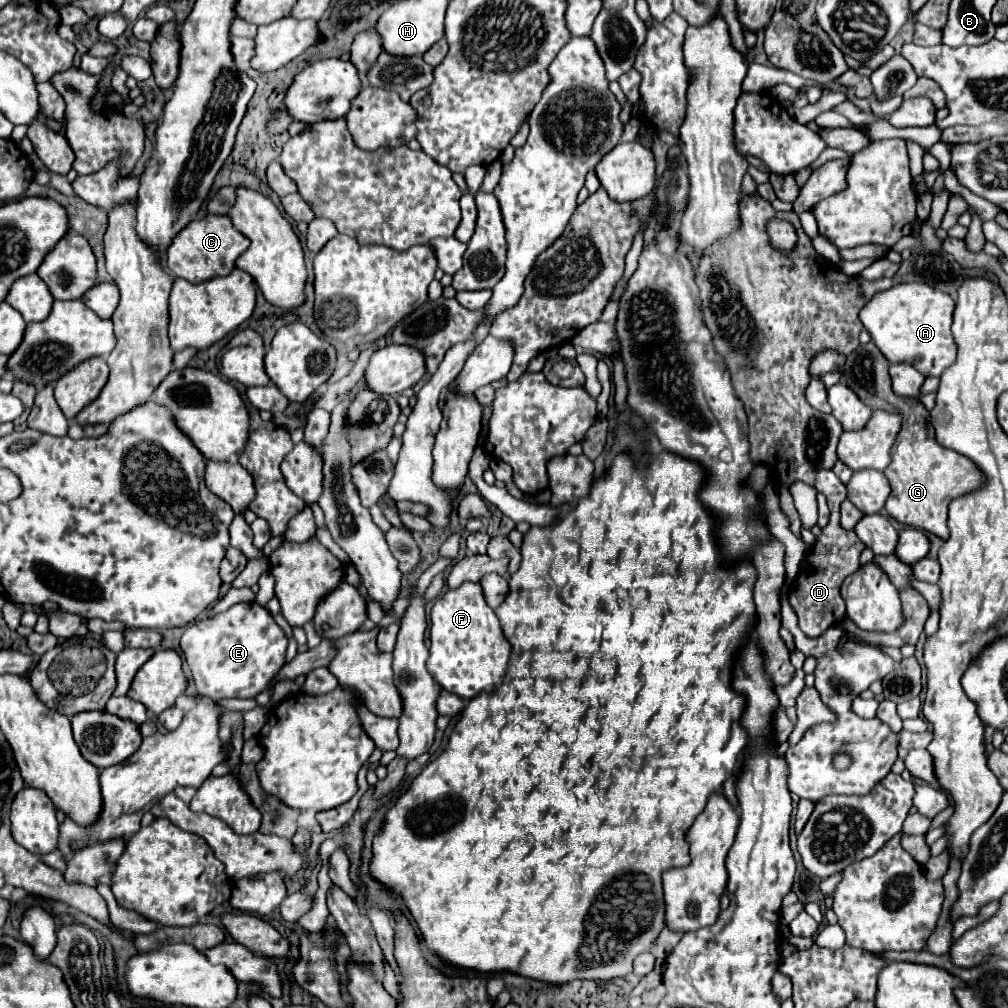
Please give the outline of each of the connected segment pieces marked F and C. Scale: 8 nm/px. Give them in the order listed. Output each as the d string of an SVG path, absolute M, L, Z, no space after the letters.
M464 582L460 588L448 590L436 600L430 612L430 642L426 668L444 690L472 700L502 682L510 658L510 642L504 638L494 610L486 606L480 584Z
M208 214L204 218L192 220L166 250L166 266L176 278L184 278L190 284L200 284L216 276L226 276L234 270L236 258L250 246L250 240L242 236L230 222L228 216Z

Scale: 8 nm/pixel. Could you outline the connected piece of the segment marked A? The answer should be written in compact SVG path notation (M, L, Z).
M909 282L878 292L862 308L860 320L888 362L906 362L920 370L920 374L938 378L948 366L952 366L958 352L950 332L952 312L954 300L948 294L934 290L924 282Z

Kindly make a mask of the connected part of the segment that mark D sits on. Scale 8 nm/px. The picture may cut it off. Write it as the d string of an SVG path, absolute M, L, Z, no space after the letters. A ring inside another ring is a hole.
M818 470L816 474L816 490L820 490L828 498L830 508L830 522L822 528L820 536L816 536L814 546L806 552L802 564L800 564L800 580L794 580L790 586L790 604L794 606L800 628L806 636L818 638L824 634L830 626L836 626L844 620L844 600L840 596L840 584L846 576L854 574L860 568L860 554L866 548L856 532L844 530L840 526L840 504L846 500L846 486L840 482L840 478L832 470Z

